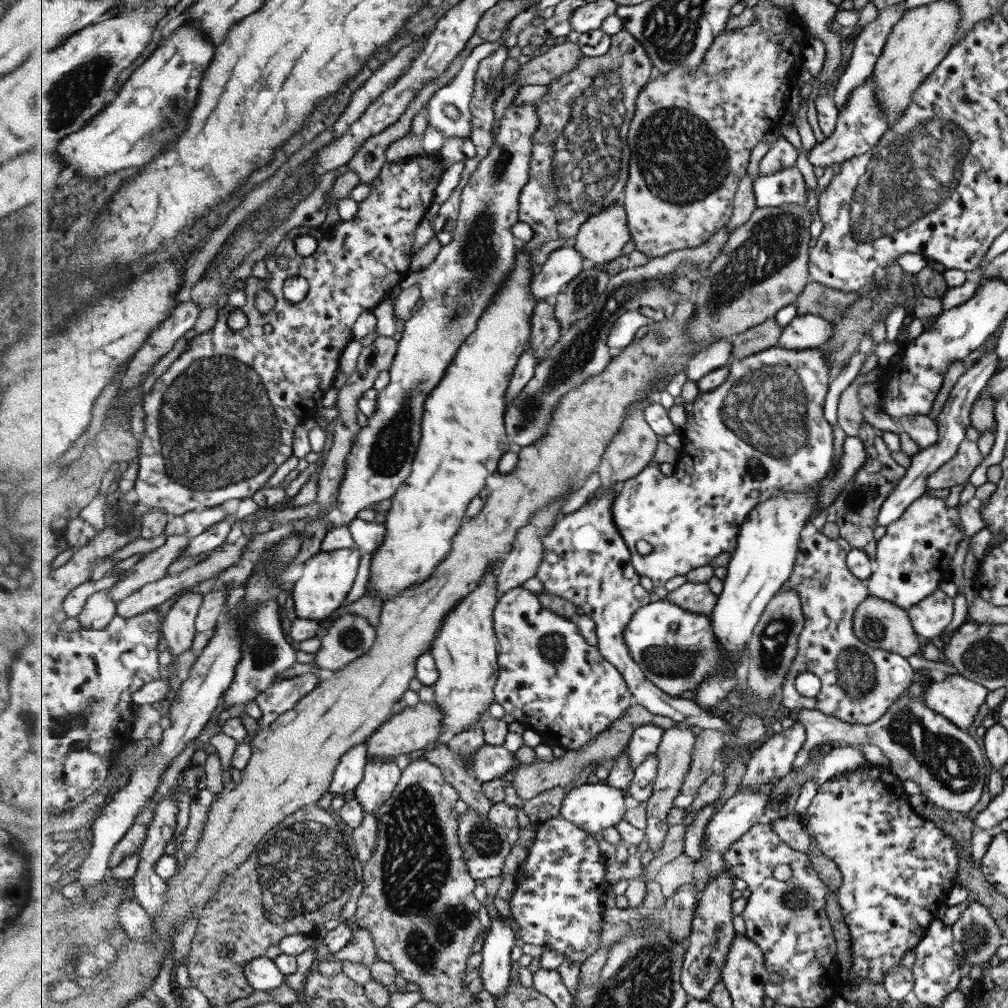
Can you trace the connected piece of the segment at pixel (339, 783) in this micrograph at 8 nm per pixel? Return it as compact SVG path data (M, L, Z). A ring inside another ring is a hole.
M367 743L352 749L347 756L344 756L337 768L335 779L331 784L331 793L343 796L348 792L356 792L365 780L368 764L369 745Z

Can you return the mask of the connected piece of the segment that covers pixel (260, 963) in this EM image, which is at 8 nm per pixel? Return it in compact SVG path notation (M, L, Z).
M260 957L247 966L247 975L252 986L258 990L278 990L286 982L287 974L272 958Z

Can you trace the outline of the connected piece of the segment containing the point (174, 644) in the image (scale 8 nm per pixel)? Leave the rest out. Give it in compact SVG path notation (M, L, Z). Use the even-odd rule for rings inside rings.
M197 589L181 594L171 603L171 610L163 623L163 632L172 654L177 657L194 648L194 640L199 631L196 622L200 618L205 600L206 593Z

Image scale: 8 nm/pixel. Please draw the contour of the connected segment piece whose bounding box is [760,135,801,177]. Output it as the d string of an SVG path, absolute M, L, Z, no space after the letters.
M780 136L760 162L760 177L772 176L788 167L795 168L796 162L800 160L800 151L786 136Z

